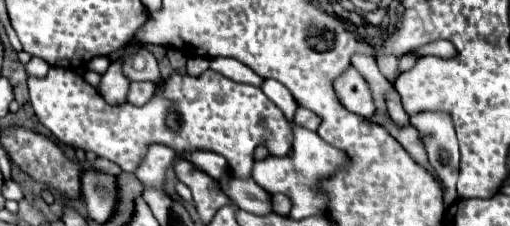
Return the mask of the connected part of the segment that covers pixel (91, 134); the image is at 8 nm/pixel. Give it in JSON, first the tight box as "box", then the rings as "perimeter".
{"box":[28,68,292,178],"perimeter":[[[50,68],[48,76],[38,80],[38,78],[28,78],[28,88],[30,88],[30,104],[38,116],[38,120],[56,136],[60,142],[72,146],[72,148],[82,148],[86,152],[94,152],[100,158],[106,158],[114,164],[118,164],[124,172],[134,172],[140,158],[146,154],[150,144],[166,144],[174,148],[178,154],[188,152],[188,150],[210,150],[216,154],[222,154],[230,166],[229,170],[236,178],[250,178],[252,176],[252,154],[256,146],[268,148],[274,156],[286,156],[288,150],[292,148],[292,130],[288,120],[284,118],[282,110],[266,98],[266,94],[250,84],[240,84],[224,78],[222,74],[214,70],[206,70],[200,76],[188,76],[188,74],[178,74],[174,72],[172,76],[160,80],[156,84],[156,90],[144,106],[132,106],[132,104],[122,104],[122,112],[112,112],[112,130],[100,130],[100,114],[104,114],[104,104],[102,96],[98,90],[94,90],[82,76],[86,68],[78,68],[76,72],[62,70],[62,68]]]}

